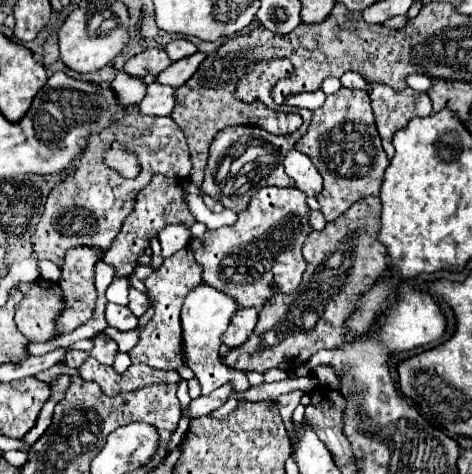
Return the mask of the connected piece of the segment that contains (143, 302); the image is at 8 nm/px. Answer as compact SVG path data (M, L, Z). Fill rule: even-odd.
M130 287L130 303L128 303L128 309L140 319L146 313L146 309L148 309L146 295L140 293L140 291L136 291L134 287Z

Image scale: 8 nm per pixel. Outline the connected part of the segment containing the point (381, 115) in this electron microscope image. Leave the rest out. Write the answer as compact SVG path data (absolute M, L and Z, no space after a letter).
M380 83L372 85L370 101L376 113L376 125L382 137L382 147L388 159L394 155L394 147L392 147L394 133L406 127L406 123L414 117L432 115L430 97L410 87L406 87L402 93L396 93L388 85L380 85Z

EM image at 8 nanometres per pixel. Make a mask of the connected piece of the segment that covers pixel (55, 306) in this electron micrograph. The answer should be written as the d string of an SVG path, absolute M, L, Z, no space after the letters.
M46 279L32 283L20 283L22 301L16 307L16 327L28 341L50 341L54 339L54 319L60 315L62 295L60 287Z

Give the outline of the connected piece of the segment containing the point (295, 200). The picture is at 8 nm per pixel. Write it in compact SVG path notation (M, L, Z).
M262 187L250 197L248 209L238 215L236 225L206 231L202 237L190 241L190 249L194 251L194 257L202 267L202 283L210 287L218 287L218 291L230 295L238 303L238 307L262 309L264 303L276 291L282 291L284 295L294 295L294 291L298 289L302 281L302 273L306 271L306 259L302 257L300 247L308 233L310 233L310 225L308 225L306 195L294 187L288 189Z

